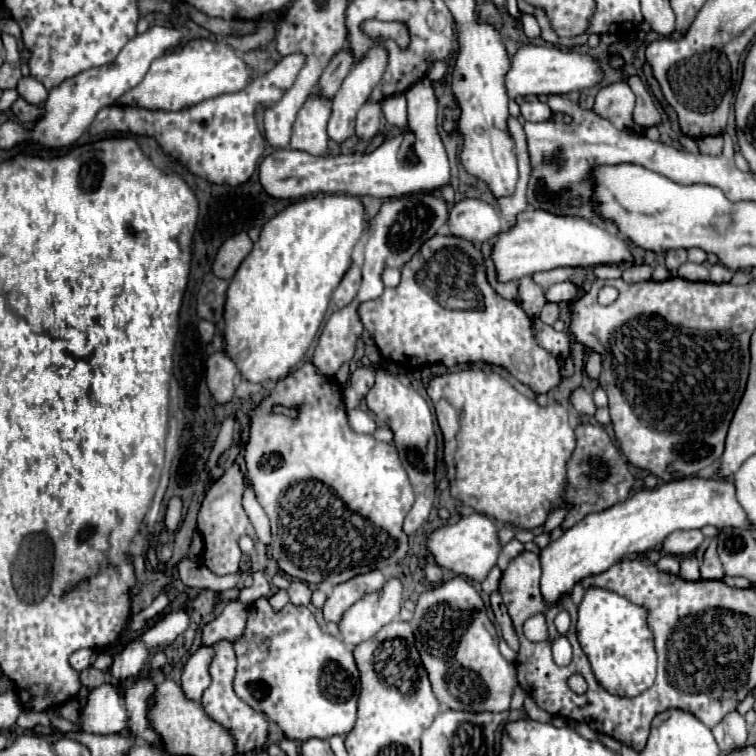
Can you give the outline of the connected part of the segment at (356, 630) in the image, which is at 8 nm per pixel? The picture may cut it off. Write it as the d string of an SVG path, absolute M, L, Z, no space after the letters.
M388 580L380 592L366 594L342 616L340 632L346 644L360 644L374 638L374 634L392 622L402 606L402 584L400 580Z

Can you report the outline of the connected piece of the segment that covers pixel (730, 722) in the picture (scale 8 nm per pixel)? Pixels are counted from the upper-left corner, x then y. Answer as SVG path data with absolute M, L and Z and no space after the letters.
M730 712L720 724L712 728L712 734L722 754L728 754L736 748L746 746L746 736L748 736L746 722L738 712Z

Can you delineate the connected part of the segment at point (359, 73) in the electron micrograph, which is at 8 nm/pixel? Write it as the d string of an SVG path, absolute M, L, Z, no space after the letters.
M376 46L372 48L364 60L360 60L358 64L354 64L354 68L350 70L350 74L344 78L338 94L332 98L332 114L330 114L330 120L328 120L328 136L342 144L346 142L352 134L354 134L354 120L356 120L356 112L360 110L362 104L366 104L372 88L378 84L378 80L382 78L382 72L386 68L386 58L388 58L388 52L382 48L382 46Z

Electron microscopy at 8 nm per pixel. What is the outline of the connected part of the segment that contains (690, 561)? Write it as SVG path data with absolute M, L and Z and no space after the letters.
M690 556L680 562L680 576L684 580L698 580L700 578L700 560L696 556Z

